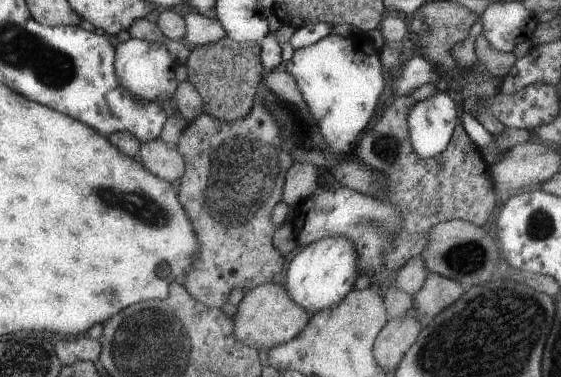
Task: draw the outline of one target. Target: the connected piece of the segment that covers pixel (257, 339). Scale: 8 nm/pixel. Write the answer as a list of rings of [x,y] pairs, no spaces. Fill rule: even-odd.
[[[264,283],[249,290],[237,306],[233,333],[238,342],[260,350],[262,356],[272,347],[293,339],[310,320],[305,308],[295,303],[287,293],[286,284]]]

